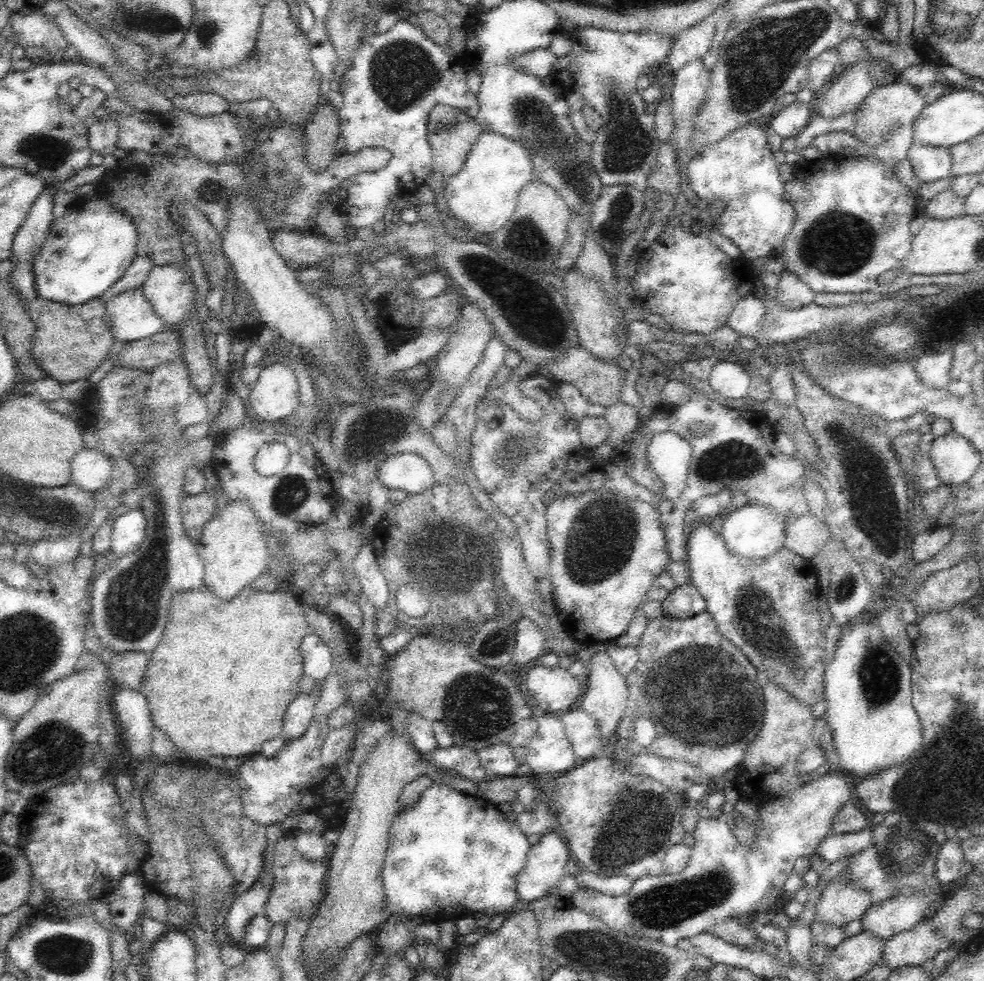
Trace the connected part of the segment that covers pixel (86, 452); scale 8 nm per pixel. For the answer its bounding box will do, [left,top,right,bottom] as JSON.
[70,448,113,494]

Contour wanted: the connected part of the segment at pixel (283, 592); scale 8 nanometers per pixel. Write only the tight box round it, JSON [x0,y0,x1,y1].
[142,584,310,761]

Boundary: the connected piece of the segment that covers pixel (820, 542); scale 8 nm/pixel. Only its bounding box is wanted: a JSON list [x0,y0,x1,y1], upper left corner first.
[783,513,830,559]

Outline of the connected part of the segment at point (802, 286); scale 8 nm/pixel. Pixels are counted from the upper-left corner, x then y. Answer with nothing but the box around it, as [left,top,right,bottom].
[777,270,815,309]

